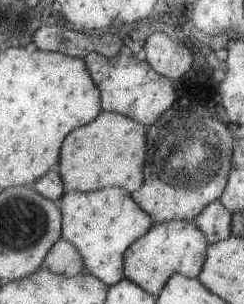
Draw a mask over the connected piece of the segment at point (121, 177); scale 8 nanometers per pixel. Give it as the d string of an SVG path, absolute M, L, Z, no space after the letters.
M106 112L66 137L57 168L66 185L66 192L102 191L106 187L137 191L145 183L144 164L146 128L124 115Z

